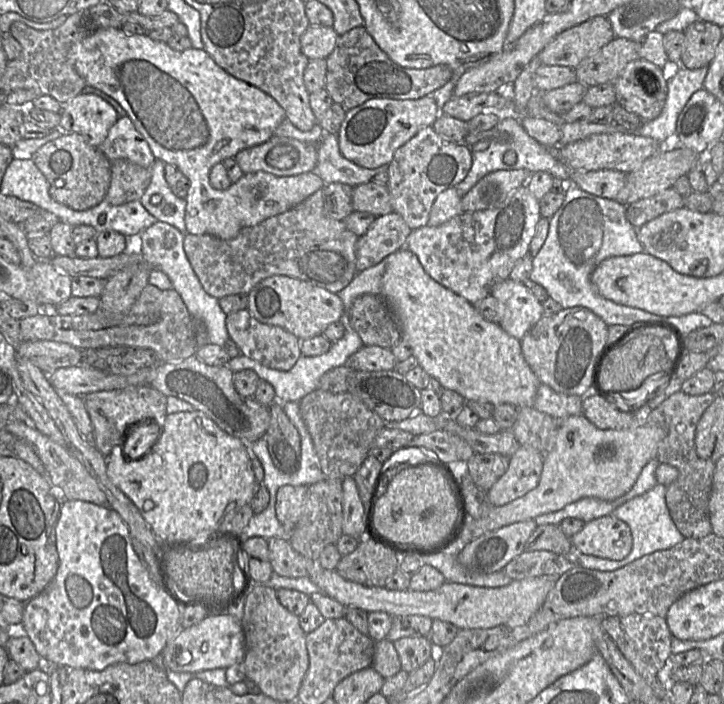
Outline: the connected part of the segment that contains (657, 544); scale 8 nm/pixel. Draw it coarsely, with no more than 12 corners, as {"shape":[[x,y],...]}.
{"shape":[[666,486],[611,513],[630,527],[627,557],[610,560],[574,552],[576,565],[613,571],[669,549],[685,537],[666,506]]}

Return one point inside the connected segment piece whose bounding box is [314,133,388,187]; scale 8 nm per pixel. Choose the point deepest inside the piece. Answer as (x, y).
(332, 167)

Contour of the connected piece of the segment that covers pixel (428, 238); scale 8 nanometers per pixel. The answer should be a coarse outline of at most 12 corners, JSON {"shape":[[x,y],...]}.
{"shape":[[525,184],[495,208],[412,230],[403,248],[475,304],[529,253]]}

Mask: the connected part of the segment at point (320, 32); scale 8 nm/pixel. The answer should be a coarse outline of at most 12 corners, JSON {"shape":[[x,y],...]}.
{"shape":[[309,25],[300,38],[309,60],[326,59],[338,38],[333,27]]}

